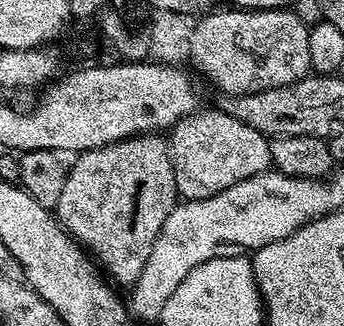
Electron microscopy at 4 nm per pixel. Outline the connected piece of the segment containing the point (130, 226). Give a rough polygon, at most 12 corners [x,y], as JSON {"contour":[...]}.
{"contour":[[170,145],[79,152],[58,221],[132,286],[180,200]]}

